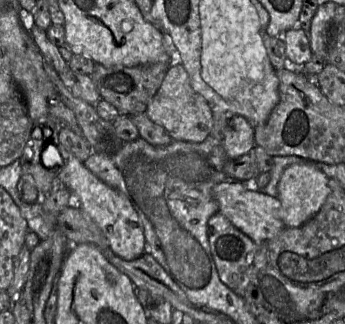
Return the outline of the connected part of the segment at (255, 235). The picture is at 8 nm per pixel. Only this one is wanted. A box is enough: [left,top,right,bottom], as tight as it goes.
[213,180,284,243]

